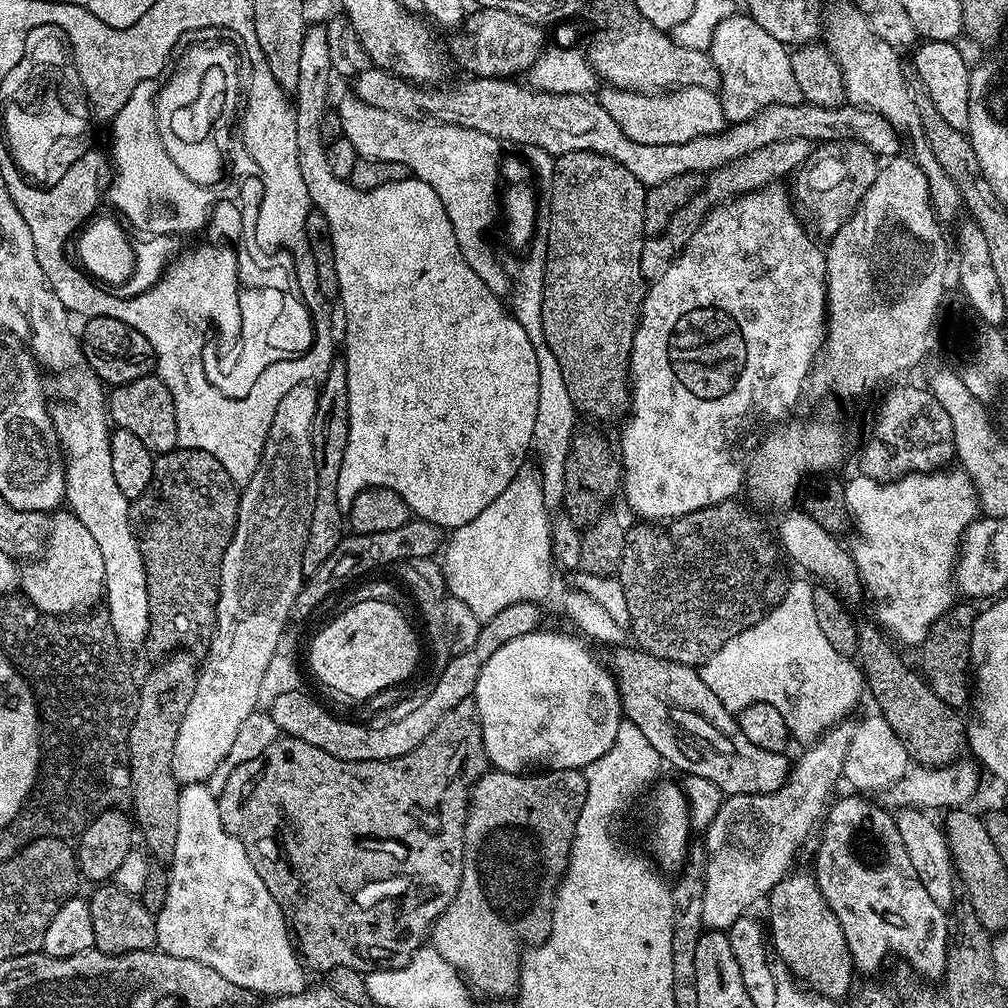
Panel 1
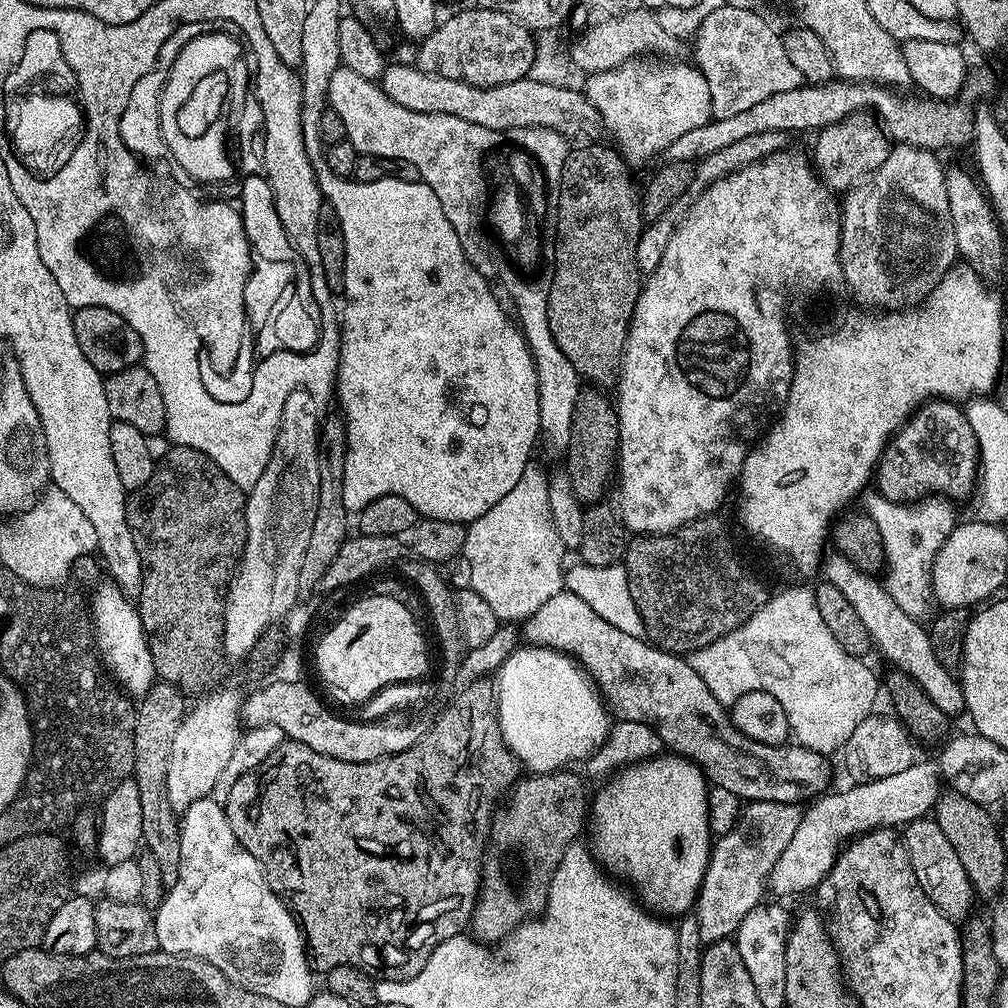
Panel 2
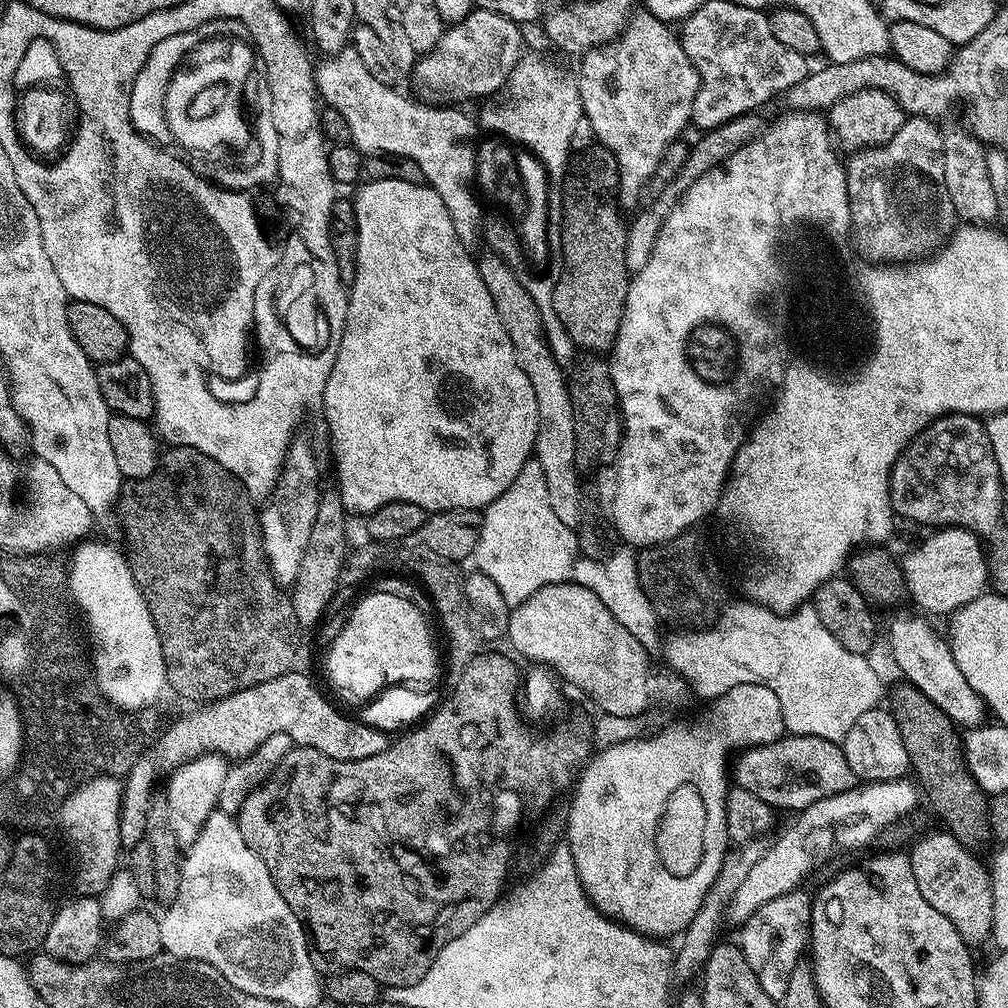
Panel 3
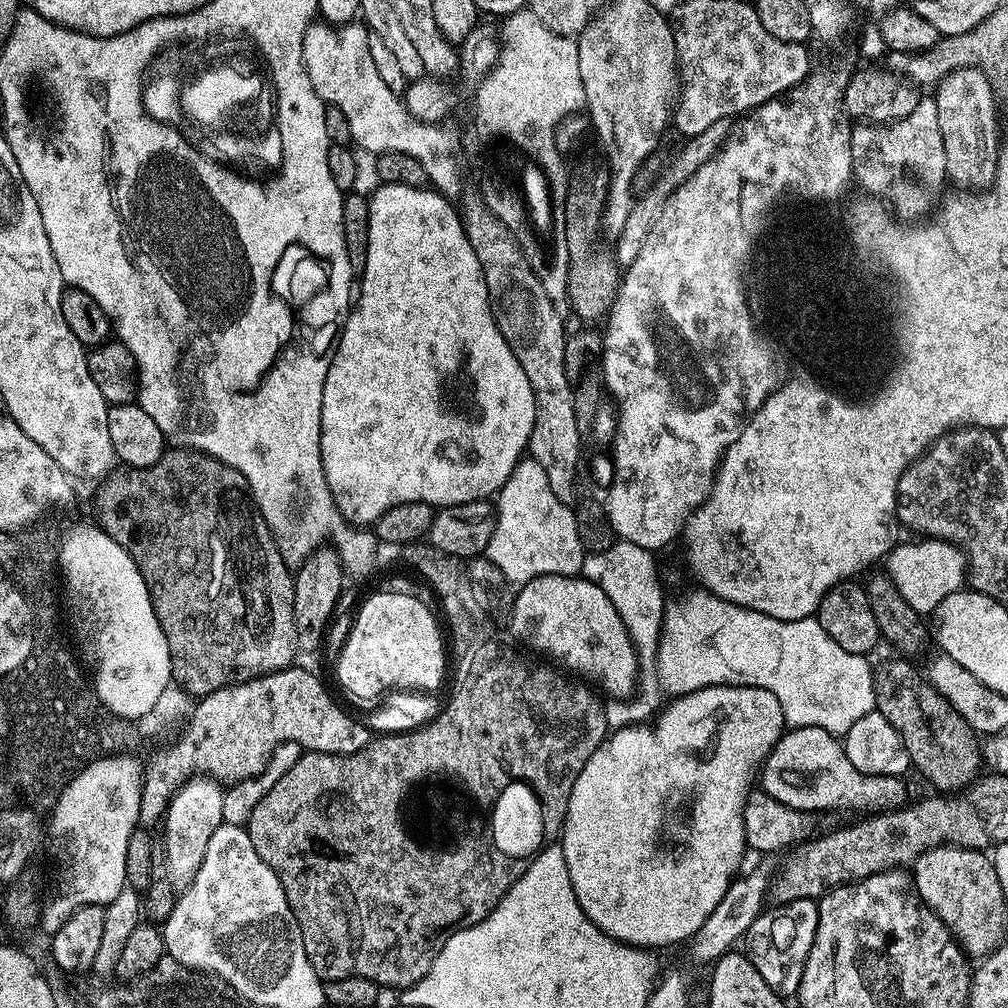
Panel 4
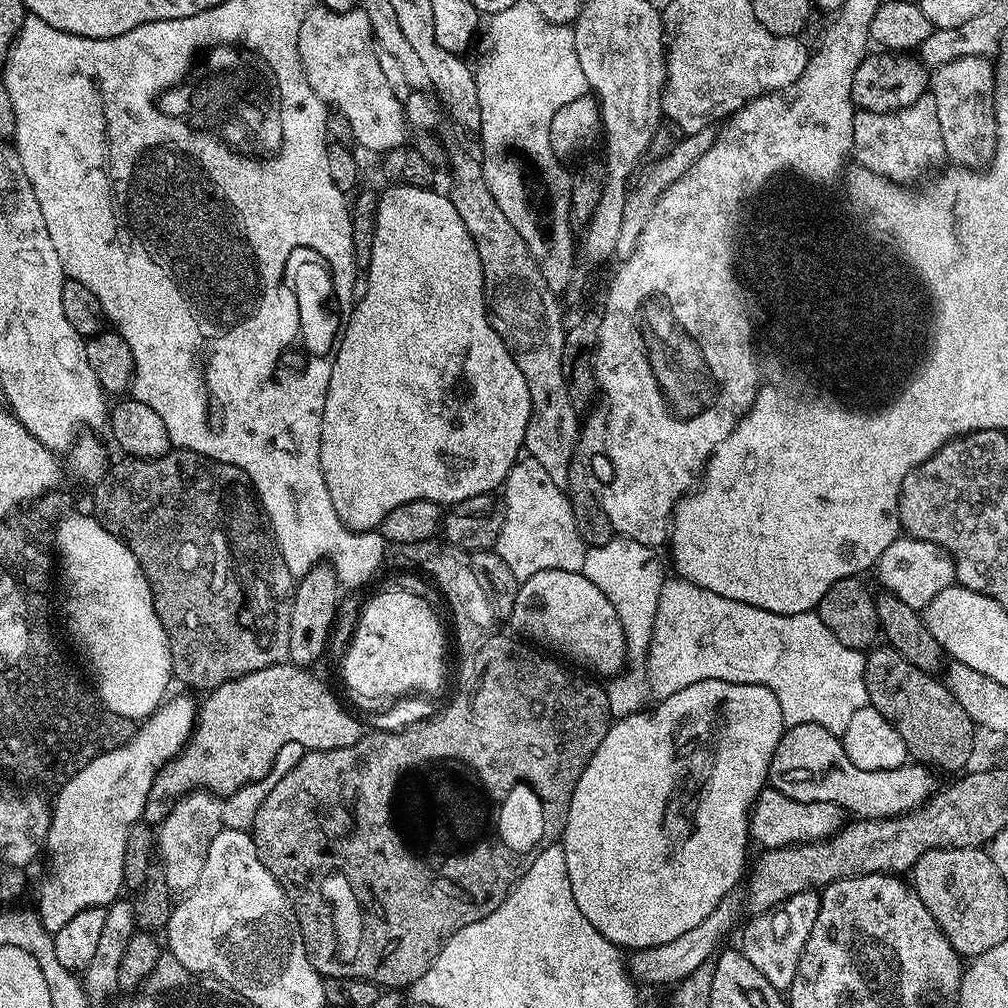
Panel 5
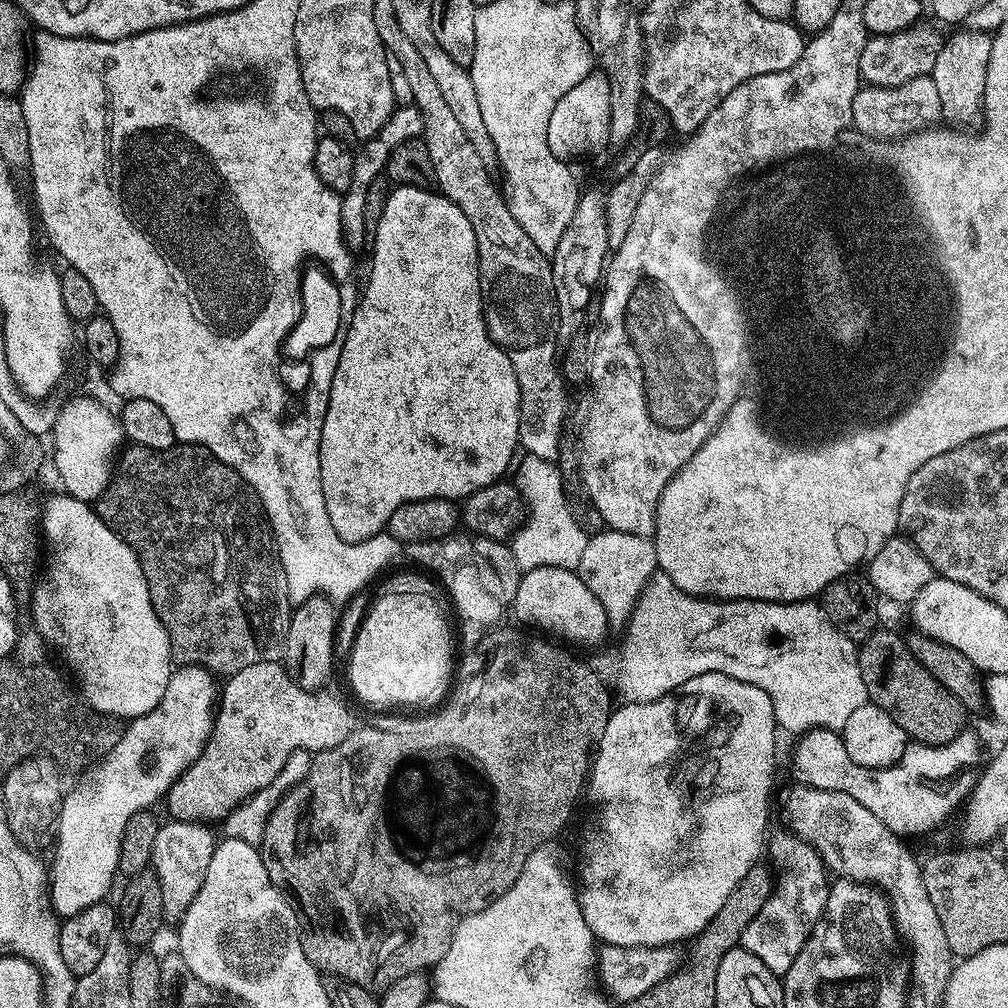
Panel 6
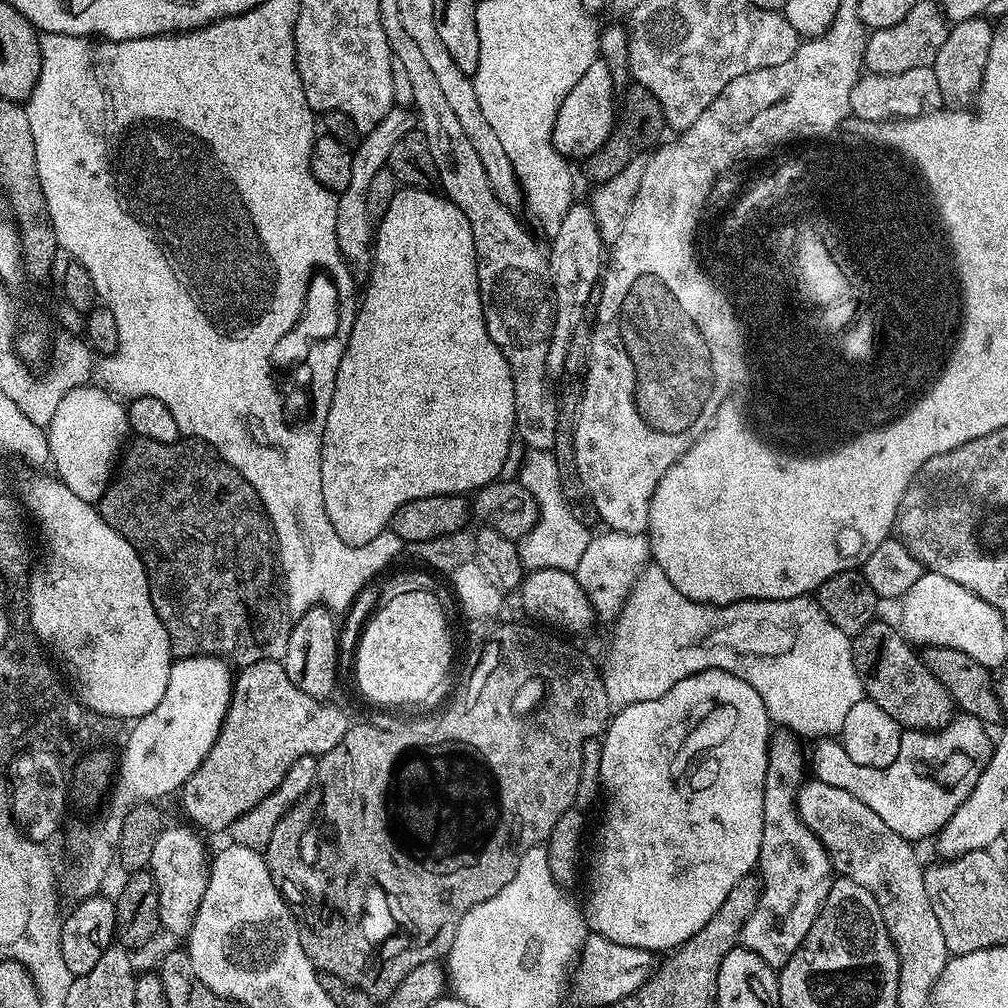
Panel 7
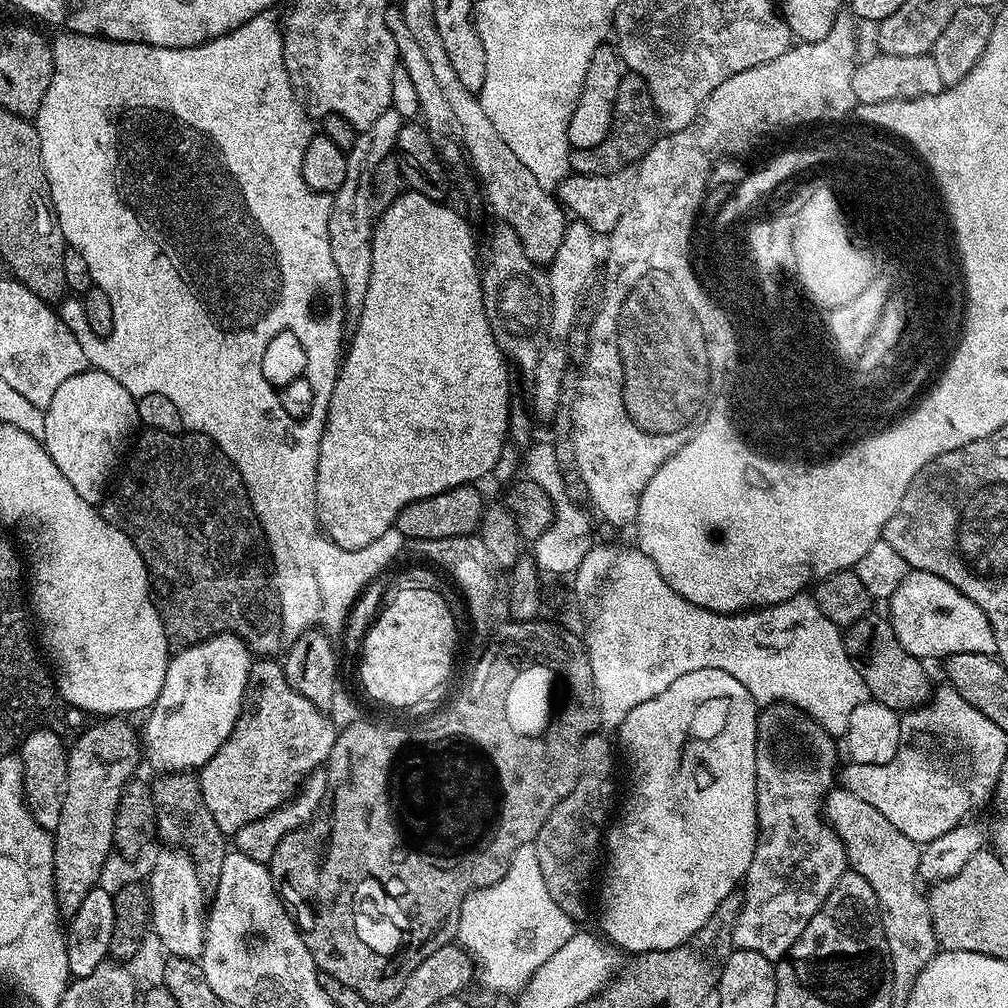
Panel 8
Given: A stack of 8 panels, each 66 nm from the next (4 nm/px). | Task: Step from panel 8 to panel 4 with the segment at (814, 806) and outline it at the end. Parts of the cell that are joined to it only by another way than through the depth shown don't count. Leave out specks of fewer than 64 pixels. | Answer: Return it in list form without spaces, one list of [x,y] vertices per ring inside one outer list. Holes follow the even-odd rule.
[[[796,900],[793,904],[777,904],[761,911],[758,919],[750,926],[746,937],[746,955],[749,962],[762,974],[766,986],[770,986],[781,997],[795,997],[800,991],[802,974],[804,973],[804,963],[810,954],[810,946],[814,942],[814,934],[818,930],[818,904],[814,900]]]

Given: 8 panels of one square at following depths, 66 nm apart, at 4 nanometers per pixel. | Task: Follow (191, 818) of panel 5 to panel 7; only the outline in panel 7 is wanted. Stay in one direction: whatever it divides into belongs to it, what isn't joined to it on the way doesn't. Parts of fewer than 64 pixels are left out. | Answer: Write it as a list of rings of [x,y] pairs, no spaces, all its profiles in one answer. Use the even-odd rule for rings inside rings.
[[[165,827],[158,842],[154,842],[154,854],[150,854],[148,868],[158,886],[158,914],[160,927],[172,936],[187,937],[198,906],[202,906],[202,894],[206,894],[210,871],[210,852],[204,849],[205,837],[199,831],[188,828]]]

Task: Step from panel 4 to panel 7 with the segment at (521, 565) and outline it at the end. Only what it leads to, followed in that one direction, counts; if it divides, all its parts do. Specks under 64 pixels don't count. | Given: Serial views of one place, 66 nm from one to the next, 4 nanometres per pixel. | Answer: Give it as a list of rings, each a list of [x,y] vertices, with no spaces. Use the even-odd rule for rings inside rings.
[[[528,448],[525,453],[524,461],[520,464],[518,480],[525,487],[534,490],[535,495],[539,497],[540,513],[537,524],[519,541],[520,560],[528,570],[545,568],[575,573],[590,539],[589,525],[574,518],[568,500],[561,495],[558,462],[555,461],[553,453],[546,448]]]

